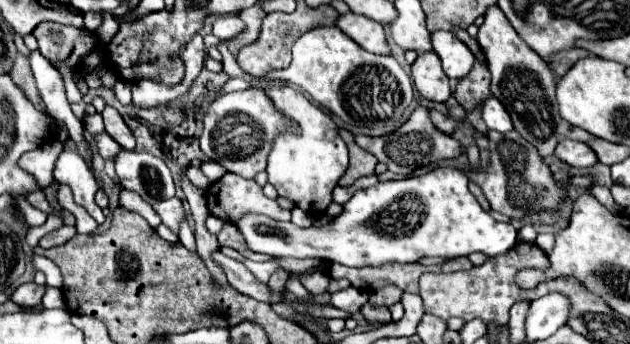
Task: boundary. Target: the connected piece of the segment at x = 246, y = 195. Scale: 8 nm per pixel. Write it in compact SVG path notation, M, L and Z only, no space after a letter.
M225 173L207 189L207 207L211 215L229 223L237 223L249 213L267 215L277 221L291 219L291 211L281 209L277 201L265 197L253 179L245 179L235 173Z

